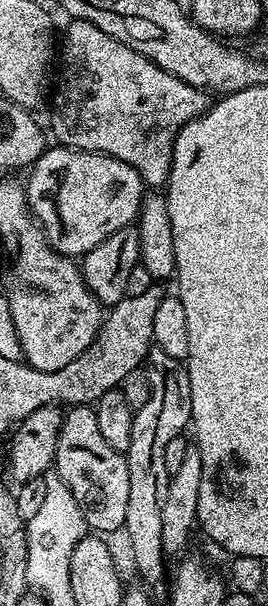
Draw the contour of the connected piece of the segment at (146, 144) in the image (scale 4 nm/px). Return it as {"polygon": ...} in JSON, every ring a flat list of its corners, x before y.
{"polygon":[[76,19,70,20,68,22,70,25,65,29,65,38,61,41,61,51,59,47,59,53,62,53,61,57,61,78,57,81,57,94,53,97,53,114,50,115,49,121,53,124,53,133,58,137,60,144,62,146,71,148,71,149,82,149,83,151,87,151,88,153,102,153,103,155,107,155,108,157,114,157,115,159,119,159,123,163,127,163,131,167,135,169,135,171,139,171,139,175,141,176,141,180,145,182,146,186,149,187,165,187,168,186,169,183,169,173,173,170,173,144,175,143,175,139,179,135,179,131,185,124,189,121,193,121,197,117,200,117,202,113,205,112,206,109,209,108,211,101,210,98,207,99,206,90,204,89,196,89,191,85,191,83,185,83,183,79,179,79,175,75,171,75,171,71,163,71,163,67,159,67,156,65,151,59,147,59,143,55,139,55,139,51,135,51,131,47,127,47,127,43,119,43,119,39,115,39,111,35,107,35,107,31,99,31,99,27,95,27,95,23,89,23,87,21,79,21]]}

